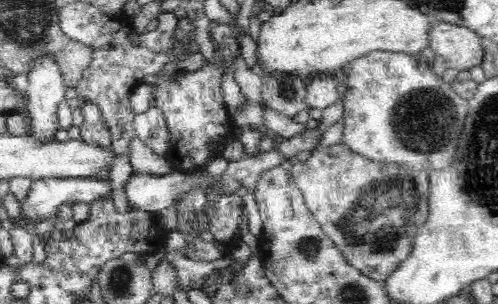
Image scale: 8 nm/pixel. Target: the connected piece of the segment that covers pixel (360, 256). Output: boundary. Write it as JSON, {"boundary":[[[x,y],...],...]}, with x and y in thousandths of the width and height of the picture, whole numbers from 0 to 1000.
{"boundary":[[[687,467],[627,497],[618,526],[590,536],[582,569],[606,625],[614,674],[647,743],[651,766],[657,766],[687,826],[695,859],[727,901],[765,928],[791,891],[797,865],[821,836],[833,753],[853,730],[859,707],[859,563],[737,523],[705,497]]]}

